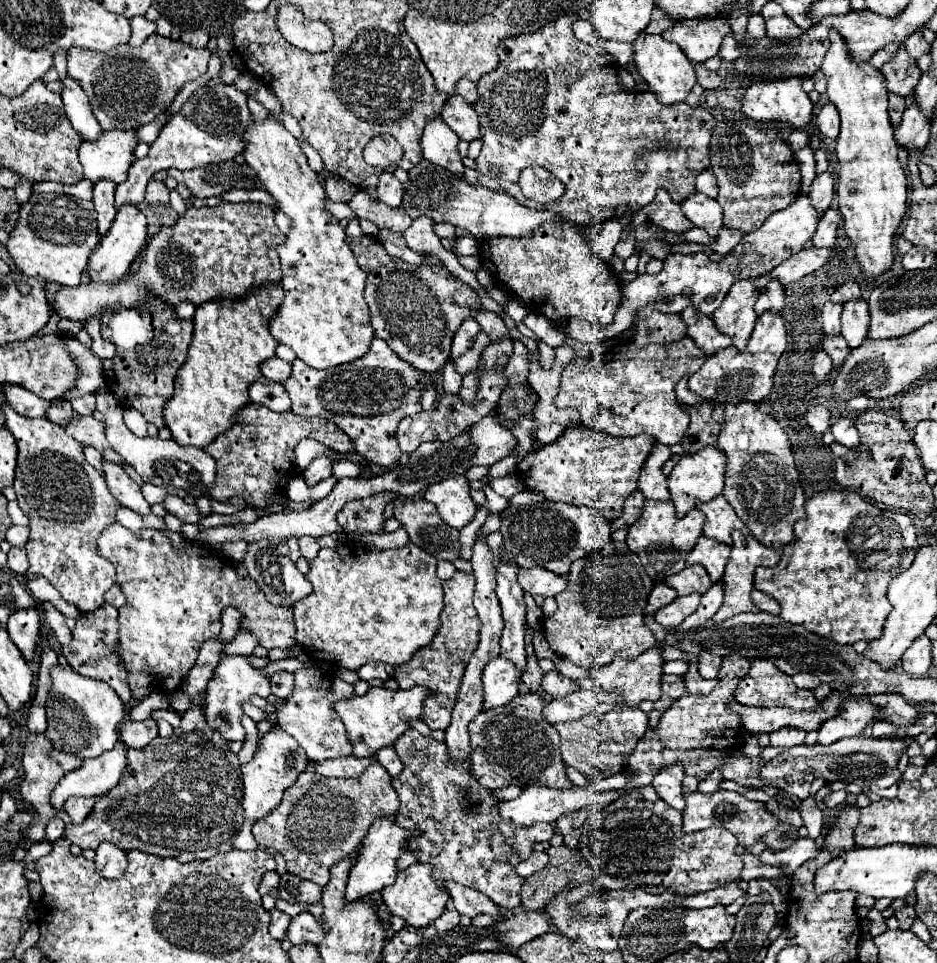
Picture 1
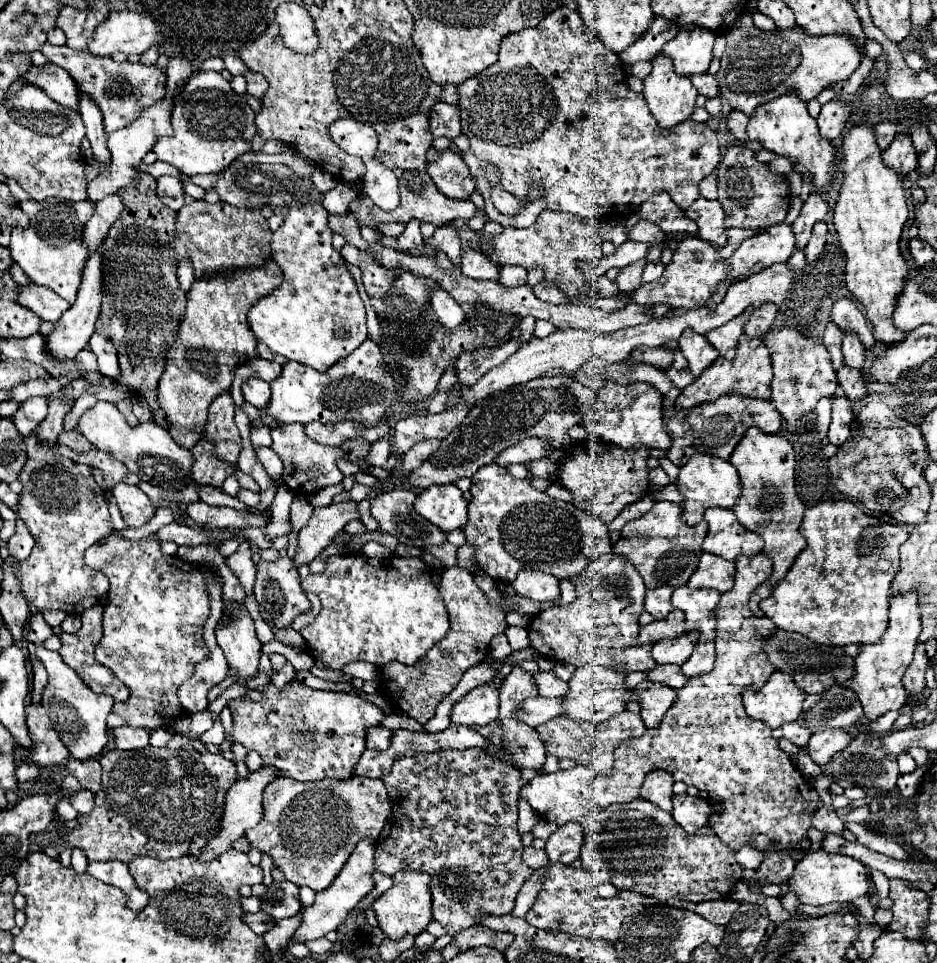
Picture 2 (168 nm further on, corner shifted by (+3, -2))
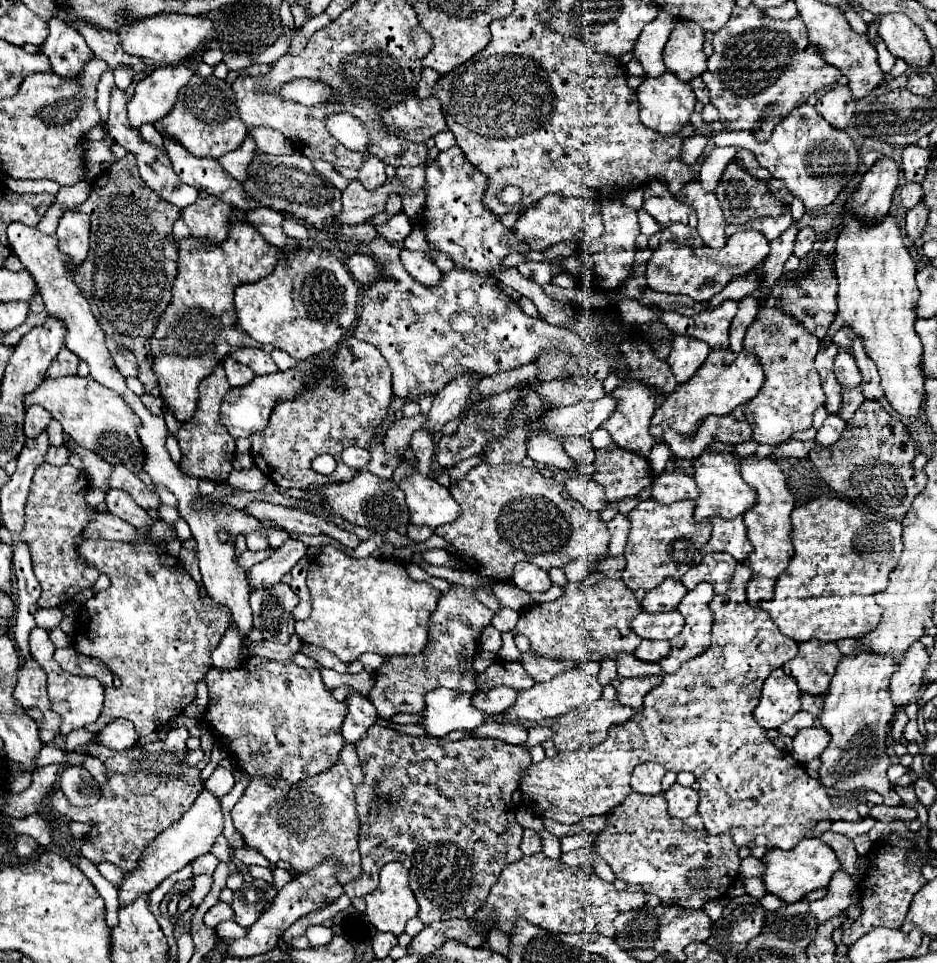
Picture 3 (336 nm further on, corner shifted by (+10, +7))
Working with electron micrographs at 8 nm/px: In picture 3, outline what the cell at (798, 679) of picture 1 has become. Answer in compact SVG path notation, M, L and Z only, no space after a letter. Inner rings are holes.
M807 641L799 645L799 653L791 659L783 671L791 675L799 689L807 695L823 695L829 687L829 681L841 661L841 651L835 643ZM831 645L831 647L823 647Z

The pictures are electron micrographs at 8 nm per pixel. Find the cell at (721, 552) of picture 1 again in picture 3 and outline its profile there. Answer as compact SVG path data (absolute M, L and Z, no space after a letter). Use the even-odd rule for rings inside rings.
M709 553L703 557L703 563L689 569L681 581L687 589L707 581L713 585L715 593L725 593L729 589L729 577L733 575L735 565L737 561L729 553Z

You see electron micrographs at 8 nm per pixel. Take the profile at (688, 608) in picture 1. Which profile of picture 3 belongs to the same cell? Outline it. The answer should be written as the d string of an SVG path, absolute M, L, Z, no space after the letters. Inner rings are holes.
M641 611L633 621L631 629L641 637L641 639L673 639L677 633L681 633L685 621L679 611L669 611L669 613L659 613L651 615Z

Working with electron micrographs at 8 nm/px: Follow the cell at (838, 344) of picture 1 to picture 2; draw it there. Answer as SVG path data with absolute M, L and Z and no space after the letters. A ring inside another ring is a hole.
M840 366L836 370L836 376L838 376L838 384L840 388L844 390L846 398L850 400L858 400L866 394L866 388L864 388L864 378L860 378L860 372L850 368L850 366Z

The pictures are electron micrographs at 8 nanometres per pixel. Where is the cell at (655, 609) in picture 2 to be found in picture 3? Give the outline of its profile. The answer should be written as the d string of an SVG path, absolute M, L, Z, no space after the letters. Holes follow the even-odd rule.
M663 581L655 589L647 591L641 605L643 605L643 609L647 613L673 611L673 609L677 609L677 605L685 597L685 593L687 593L687 589L685 589L685 585L681 581Z

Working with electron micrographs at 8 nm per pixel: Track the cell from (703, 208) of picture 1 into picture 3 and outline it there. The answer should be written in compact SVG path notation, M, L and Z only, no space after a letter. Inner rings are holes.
M693 179L685 187L681 187L681 193L677 193L675 197L681 203L691 205L697 211L697 217L699 217L697 231L699 231L701 239L705 241L705 245L709 245L713 249L725 247L725 243L727 243L727 235L725 235L727 221L723 217L723 211L719 207L715 193L703 191L699 181Z

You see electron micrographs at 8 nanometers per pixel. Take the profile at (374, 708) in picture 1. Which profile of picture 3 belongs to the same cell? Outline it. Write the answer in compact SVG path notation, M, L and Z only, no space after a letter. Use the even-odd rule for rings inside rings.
M249 657L241 663L241 667L231 671L211 667L205 675L205 683L211 701L205 709L205 715L201 717L201 723L207 729L211 725L217 735L229 739L225 741L225 747L237 761L237 767L247 775L273 779L277 777L285 779L287 783L297 783L301 779L307 779L309 775L329 769L329 765L337 761L337 755L343 747L339 729L341 721L345 719L347 705L331 695L331 691L323 685L317 669L303 669L289 661Z

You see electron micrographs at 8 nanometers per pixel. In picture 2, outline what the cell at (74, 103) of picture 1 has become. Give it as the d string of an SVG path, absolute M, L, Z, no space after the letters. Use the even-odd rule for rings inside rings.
M48 64L44 68L34 66L24 76L24 80L40 86L44 92L48 92L48 96L54 102L58 102L70 110L76 110L76 112L80 110L80 92L76 88L76 82L60 66L56 66L56 64Z

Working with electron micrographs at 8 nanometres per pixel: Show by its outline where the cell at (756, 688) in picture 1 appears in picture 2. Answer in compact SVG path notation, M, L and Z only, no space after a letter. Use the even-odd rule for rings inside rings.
M774 672L758 690L748 688L742 692L748 716L764 720L770 728L780 728L784 722L796 720L804 698L806 694L784 672Z

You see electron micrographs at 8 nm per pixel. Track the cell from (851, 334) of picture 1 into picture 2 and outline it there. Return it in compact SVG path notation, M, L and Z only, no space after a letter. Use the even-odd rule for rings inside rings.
M856 332L844 334L842 352L844 352L844 362L846 362L848 366L858 368L858 370L864 366L864 346L862 346L860 338L856 336Z

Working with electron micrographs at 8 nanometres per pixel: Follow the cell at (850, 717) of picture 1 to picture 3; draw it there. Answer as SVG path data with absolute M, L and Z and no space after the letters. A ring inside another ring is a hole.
M817 727L801 729L801 733L797 733L793 737L791 755L795 761L807 763L807 761L819 757L827 743L829 743L829 733L825 733L825 729L817 729Z

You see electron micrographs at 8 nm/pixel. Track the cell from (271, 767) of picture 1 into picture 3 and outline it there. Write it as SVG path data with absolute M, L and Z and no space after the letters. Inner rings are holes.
M205 789L203 793L199 793L195 803L185 811L181 821L175 821L167 831L157 835L147 845L147 849L139 857L137 867L125 875L125 879L119 885L119 907L125 907L131 901L135 901L137 897L141 897L145 893L151 893L163 879L167 879L169 875L181 871L193 859L209 853L211 845L215 843L215 839L217 839L217 835L221 831L223 831L221 803L213 797L211 791Z

